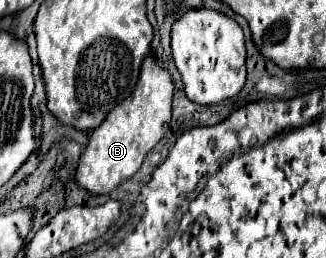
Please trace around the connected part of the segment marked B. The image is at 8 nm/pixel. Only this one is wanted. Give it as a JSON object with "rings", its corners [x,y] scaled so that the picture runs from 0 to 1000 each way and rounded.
{"rings":[[[451,213],[433,252],[426,314],[402,376],[377,384],[322,469],[279,508],[273,554],[248,593],[230,694],[285,756],[347,740],[371,702],[390,702],[433,647],[445,601],[494,547],[525,469],[525,384],[531,384],[531,306],[525,283],[475,229]]]}

